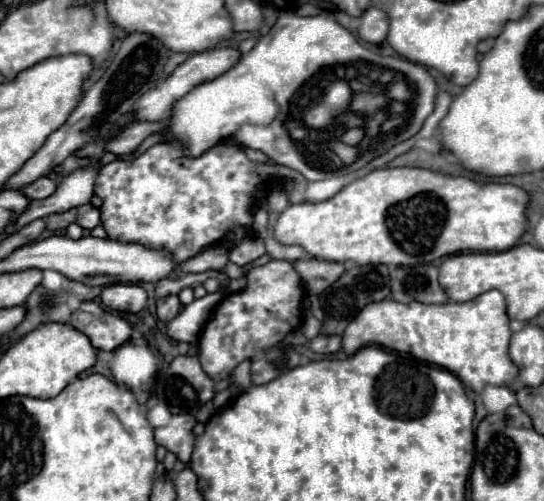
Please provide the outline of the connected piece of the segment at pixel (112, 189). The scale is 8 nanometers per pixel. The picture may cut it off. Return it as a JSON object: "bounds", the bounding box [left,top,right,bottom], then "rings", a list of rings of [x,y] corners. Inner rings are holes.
{"bounds":[94,141,306,261],"rings":[[[174,141],[174,143],[152,145],[134,161],[116,159],[104,165],[98,173],[94,193],[102,197],[100,221],[110,239],[138,241],[148,247],[166,247],[170,253],[174,253],[178,261],[188,261],[194,255],[198,255],[202,249],[210,247],[212,243],[222,241],[222,237],[228,231],[234,231],[236,239],[240,241],[250,231],[250,225],[254,219],[252,209],[256,207],[254,203],[262,197],[262,187],[266,183],[274,183],[274,179],[278,179],[276,175],[294,179],[294,185],[288,197],[290,197],[290,203],[302,203],[306,179],[298,171],[292,171],[282,165],[254,163],[246,157],[246,153],[238,145],[228,145],[228,143],[218,143],[206,149],[200,157],[190,157],[186,151],[186,145],[180,141]]]}

